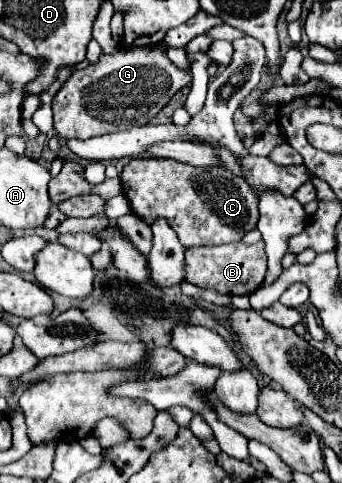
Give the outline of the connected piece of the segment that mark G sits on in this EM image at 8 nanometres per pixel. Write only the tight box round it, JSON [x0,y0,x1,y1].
[52,47,192,139]

